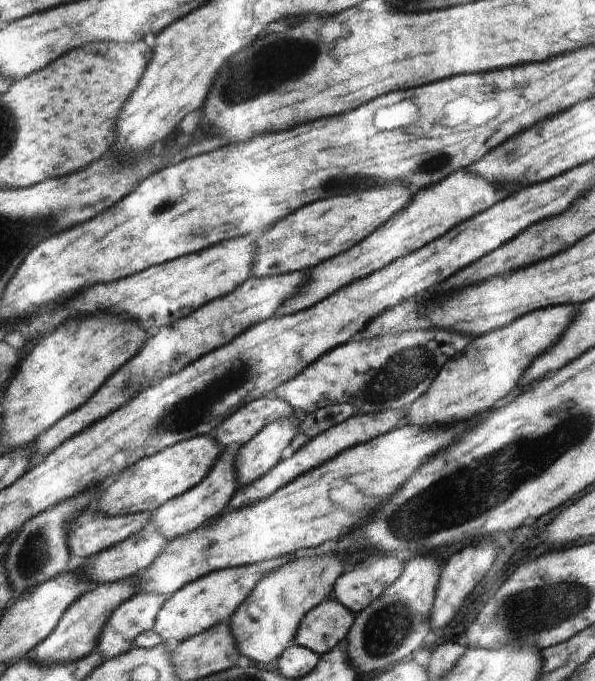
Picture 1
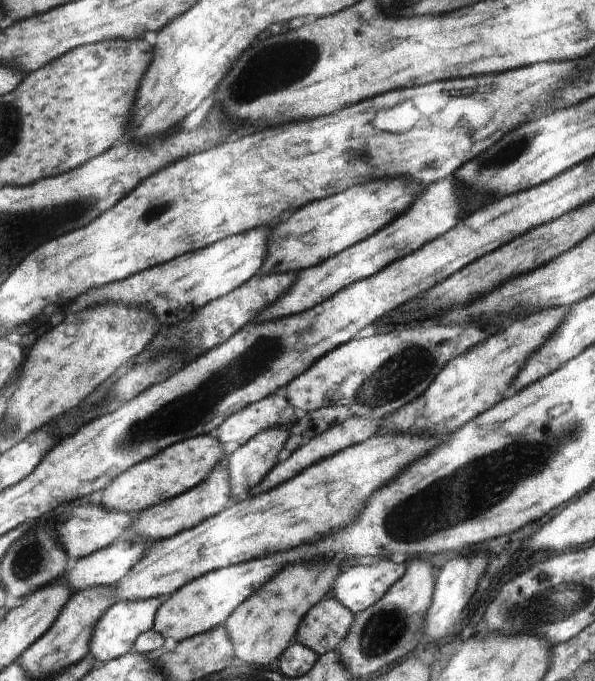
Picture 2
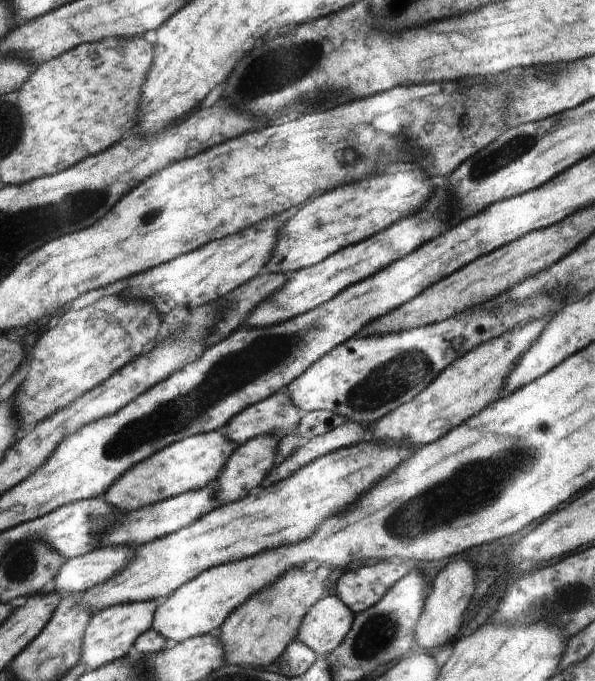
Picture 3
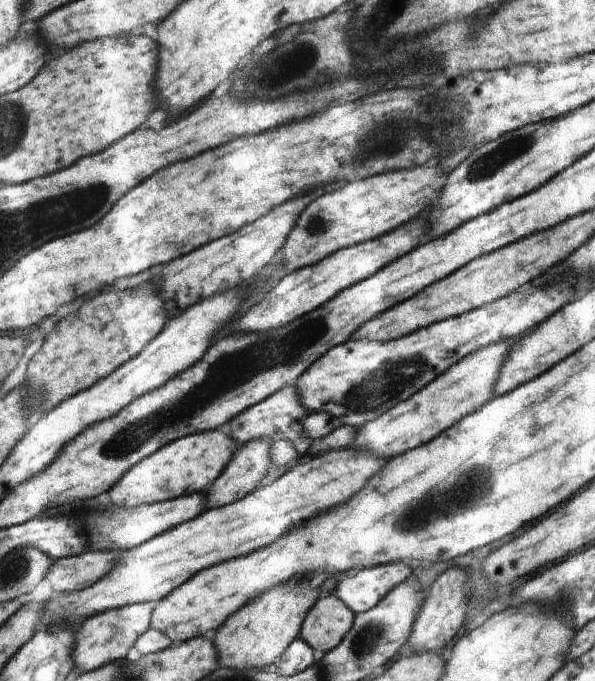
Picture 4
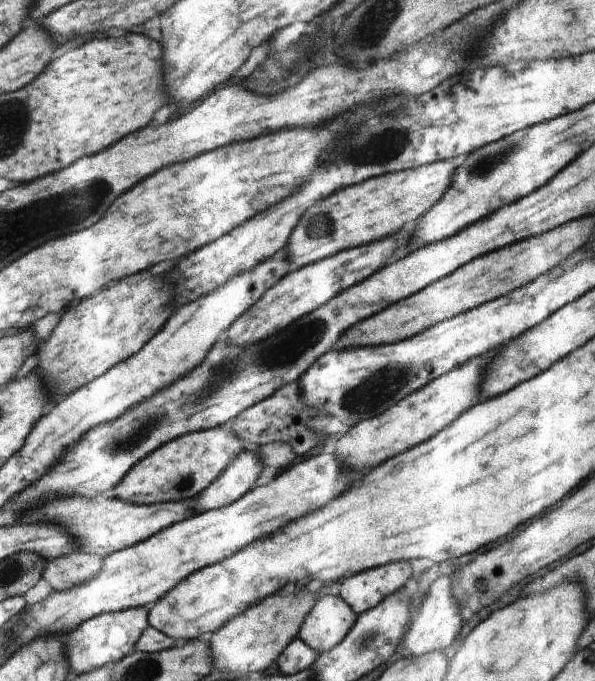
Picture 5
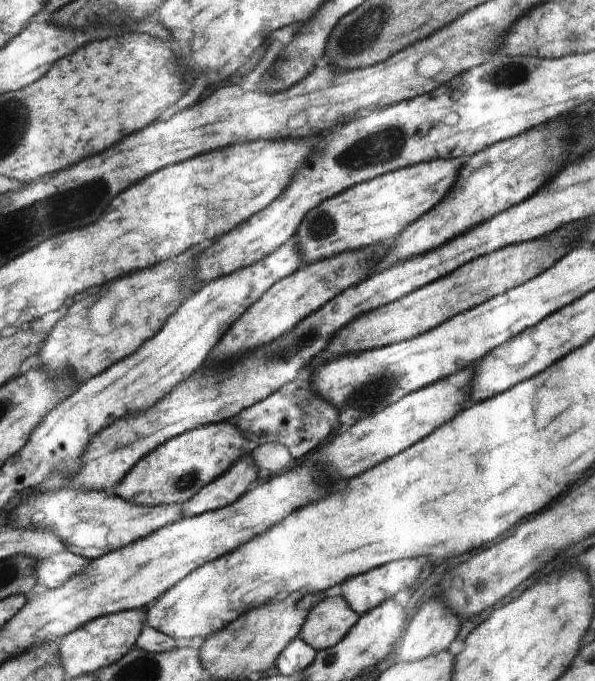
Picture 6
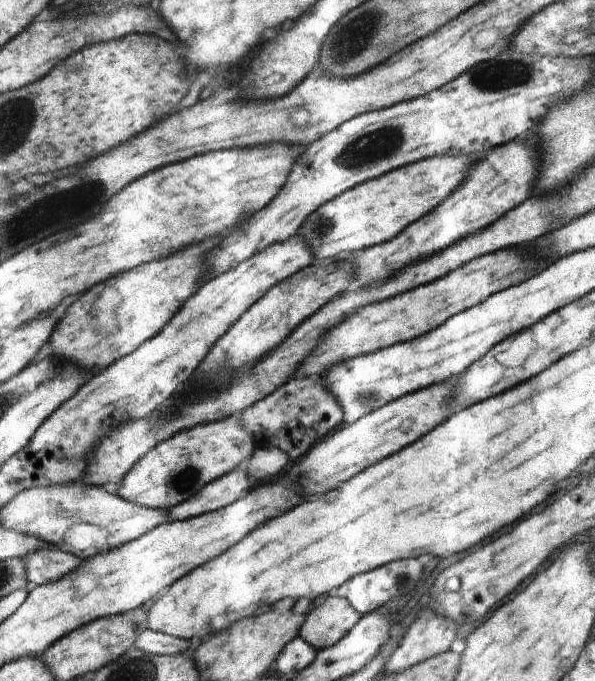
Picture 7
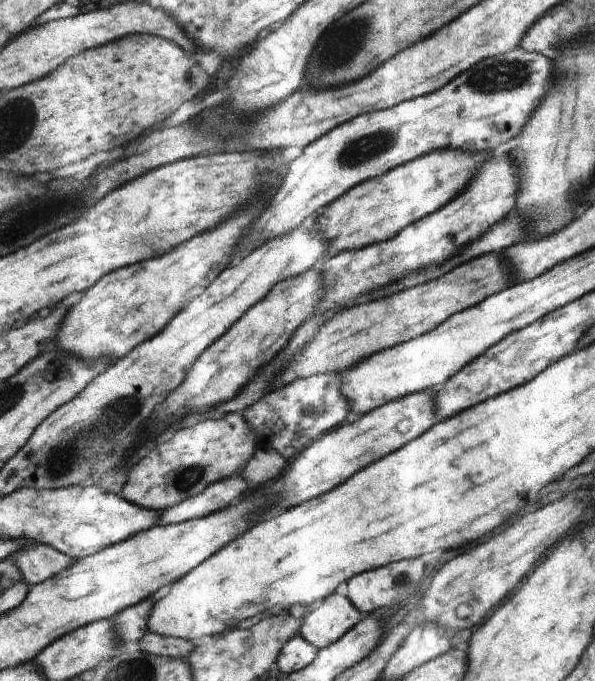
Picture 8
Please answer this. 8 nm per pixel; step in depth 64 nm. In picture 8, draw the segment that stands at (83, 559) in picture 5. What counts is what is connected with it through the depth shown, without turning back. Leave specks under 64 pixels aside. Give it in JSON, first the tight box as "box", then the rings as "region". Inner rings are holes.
{"box":[14,543,74,586],"region":[[[36,543],[22,546],[14,554],[14,560],[22,572],[23,579],[30,586],[44,583],[74,564],[74,560],[68,555],[51,546]]]}

